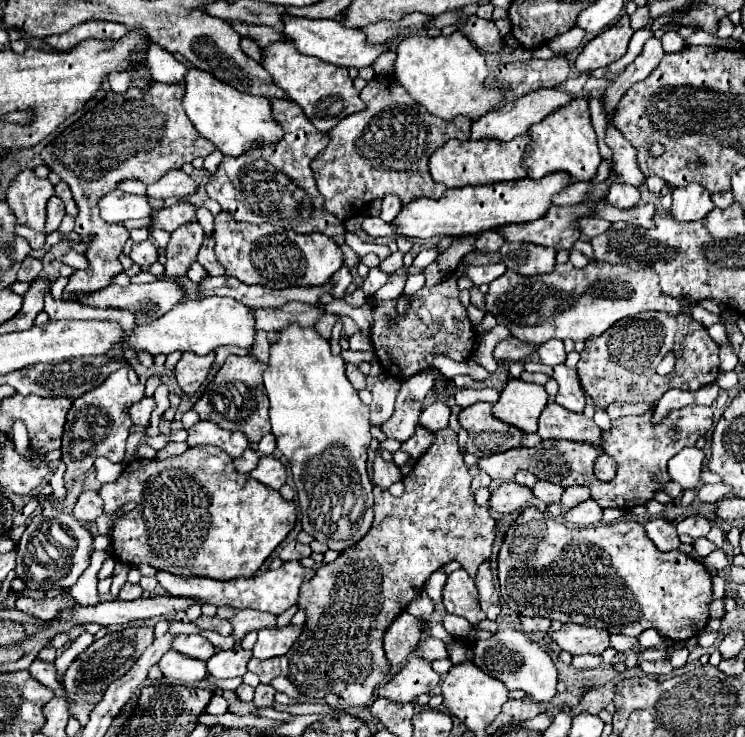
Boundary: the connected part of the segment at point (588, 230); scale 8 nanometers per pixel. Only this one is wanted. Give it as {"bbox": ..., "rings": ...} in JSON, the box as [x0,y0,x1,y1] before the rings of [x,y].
{"bbox":[580,218,612,238],"rings":[[[584,218],[584,220],[580,220],[580,232],[590,236],[590,238],[606,232],[610,226],[612,226],[612,222],[600,220],[600,218]]]}

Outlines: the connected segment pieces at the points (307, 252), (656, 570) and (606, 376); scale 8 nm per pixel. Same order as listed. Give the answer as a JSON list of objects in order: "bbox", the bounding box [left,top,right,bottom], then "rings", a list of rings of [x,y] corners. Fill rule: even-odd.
[{"bbox":[214,212,344,290],"rings":[[[220,212],[214,218],[214,238],[216,258],[226,268],[226,274],[244,284],[264,284],[276,290],[290,286],[320,286],[328,284],[334,272],[344,264],[340,246],[324,234],[296,234],[290,230],[276,230],[270,224],[236,222],[228,212]]]},{"bbox":[498,506,714,642],"rings":[[[534,506],[524,508],[504,536],[498,554],[498,580],[504,602],[520,616],[542,616],[562,624],[576,622],[626,636],[640,636],[644,630],[654,628],[674,642],[686,642],[706,628],[708,606],[714,600],[706,566],[680,550],[660,552],[638,522],[570,528]]]},{"bbox":[576,312,718,408],"rings":[[[642,312],[632,320],[624,318],[616,322],[608,332],[586,340],[586,348],[580,352],[576,366],[582,390],[594,400],[598,408],[608,404],[652,404],[670,390],[698,390],[706,384],[714,384],[718,378],[718,344],[708,336],[708,330],[696,322],[690,314],[668,316],[664,312]],[[668,350],[676,352],[674,372],[660,376],[656,366]]]}]

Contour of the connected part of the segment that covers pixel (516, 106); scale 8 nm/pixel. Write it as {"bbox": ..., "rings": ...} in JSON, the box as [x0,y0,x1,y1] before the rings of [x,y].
{"bbox":[470,88,574,140],"rings":[[[542,88],[536,92],[528,92],[526,96],[514,100],[514,102],[506,102],[504,106],[500,106],[498,110],[482,116],[480,120],[476,120],[470,128],[470,138],[472,140],[480,140],[480,138],[496,138],[496,140],[512,140],[518,134],[526,134],[528,128],[532,124],[536,124],[538,120],[544,120],[544,116],[550,116],[552,112],[560,110],[562,106],[570,104],[570,100],[574,100],[568,92],[558,90],[558,88]]]}

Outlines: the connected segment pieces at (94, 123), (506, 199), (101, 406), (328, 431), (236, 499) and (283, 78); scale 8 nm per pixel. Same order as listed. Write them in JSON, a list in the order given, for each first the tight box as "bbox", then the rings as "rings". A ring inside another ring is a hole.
[{"bbox":[42,82,214,302],"rings":[[[152,82],[146,92],[130,88],[122,96],[122,102],[114,102],[114,94],[110,94],[92,110],[88,110],[78,122],[60,132],[56,140],[42,150],[42,160],[70,186],[74,194],[74,202],[78,204],[74,230],[82,236],[82,240],[88,240],[90,234],[96,234],[86,250],[90,266],[88,270],[78,270],[72,274],[62,294],[64,302],[78,302],[72,300],[72,294],[106,288],[112,278],[122,272],[118,256],[122,254],[122,246],[130,234],[122,224],[108,224],[100,218],[98,200],[112,192],[122,180],[134,178],[142,180],[144,184],[152,184],[166,172],[182,168],[182,164],[192,162],[198,156],[206,158],[214,152],[214,144],[204,140],[190,124],[180,104],[182,96],[184,82]]]},{"bbox":[390,172,570,238],"rings":[[[554,172],[534,182],[530,178],[522,178],[516,182],[498,182],[486,186],[468,186],[446,190],[442,198],[416,198],[410,204],[402,206],[398,216],[390,222],[396,226],[396,234],[408,238],[440,238],[440,236],[470,236],[480,234],[490,228],[498,228],[514,222],[530,222],[546,214],[552,206],[552,196],[568,188],[570,180],[564,172]]]},{"bbox":[62,368,144,488],"rings":[[[120,368],[108,380],[104,380],[94,390],[86,392],[84,396],[76,398],[72,408],[68,410],[68,422],[64,426],[62,436],[62,462],[66,464],[64,484],[72,488],[74,480],[86,474],[98,456],[108,458],[110,462],[122,462],[126,450],[126,438],[132,428],[132,420],[128,416],[128,408],[134,402],[144,398],[144,384],[130,384],[126,376],[128,368]]]},{"bbox":[264,324,372,550],"rings":[[[288,324],[280,330],[280,338],[272,342],[270,358],[264,372],[264,386],[270,400],[272,434],[276,436],[278,450],[290,462],[294,486],[298,492],[302,528],[316,540],[326,542],[330,550],[346,550],[354,546],[372,526],[372,484],[366,472],[366,450],[370,446],[370,408],[360,400],[344,374],[342,356],[334,356],[330,342],[314,328],[298,328]]]},{"bbox":[100,444,296,580],"rings":[[[204,444],[204,446],[196,446],[196,448],[188,448],[182,456],[174,456],[174,458],[166,458],[166,460],[132,460],[126,470],[122,472],[122,476],[112,482],[112,484],[104,484],[100,490],[100,496],[104,500],[104,512],[112,514],[116,508],[120,508],[126,502],[134,502],[136,508],[126,514],[124,518],[116,520],[114,530],[112,530],[112,548],[116,554],[116,560],[128,564],[128,566],[138,566],[138,564],[150,564],[156,570],[166,570],[172,572],[176,576],[204,576],[204,578],[214,578],[214,580],[234,580],[234,578],[250,578],[256,574],[256,570],[266,562],[266,558],[278,548],[278,544],[290,534],[290,530],[296,526],[296,506],[294,502],[286,502],[278,490],[272,490],[260,482],[256,482],[254,478],[250,478],[248,474],[238,474],[234,470],[232,458],[226,452],[220,452],[220,448],[212,446],[212,444]]]},{"bbox":[262,42,366,132],"rings":[[[274,42],[262,52],[264,52],[262,66],[270,72],[274,82],[280,88],[284,88],[284,92],[304,110],[308,120],[320,132],[330,132],[330,128],[334,128],[342,118],[366,108],[348,76],[348,68],[316,60],[314,56],[304,56],[294,48],[292,42]]]}]

